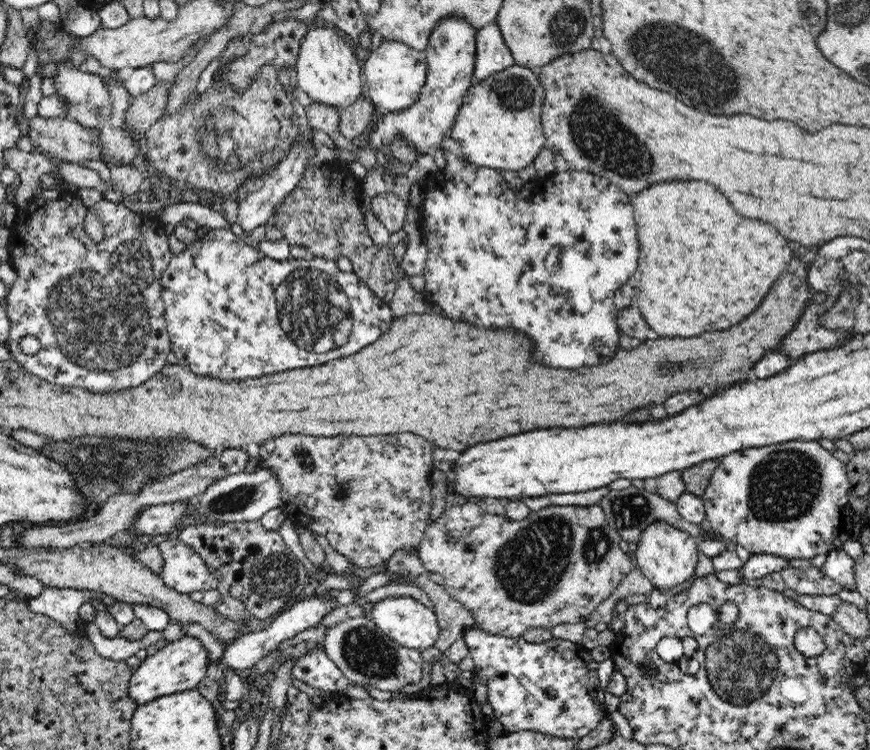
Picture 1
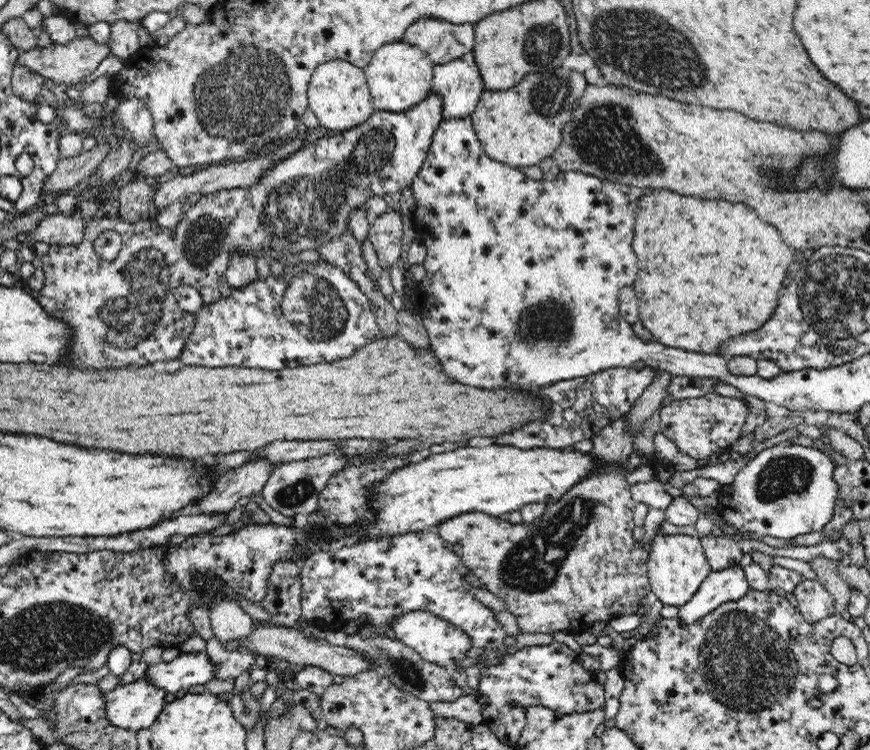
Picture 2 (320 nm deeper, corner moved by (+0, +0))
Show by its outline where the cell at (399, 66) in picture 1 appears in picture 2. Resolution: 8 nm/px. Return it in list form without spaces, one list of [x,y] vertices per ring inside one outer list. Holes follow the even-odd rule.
[[[398,41],[381,46],[362,70],[378,111],[401,112],[423,102],[431,94],[433,68],[425,52],[408,42]]]

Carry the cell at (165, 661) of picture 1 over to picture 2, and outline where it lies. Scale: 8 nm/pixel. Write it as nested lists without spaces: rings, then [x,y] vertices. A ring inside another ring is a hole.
[[[146,679],[132,682],[132,684],[124,684],[124,686],[120,685],[104,696],[106,717],[110,724],[119,729],[136,732],[147,729],[156,722],[158,715],[163,711],[162,708],[165,708],[165,696],[164,690],[151,686],[149,680]]]

